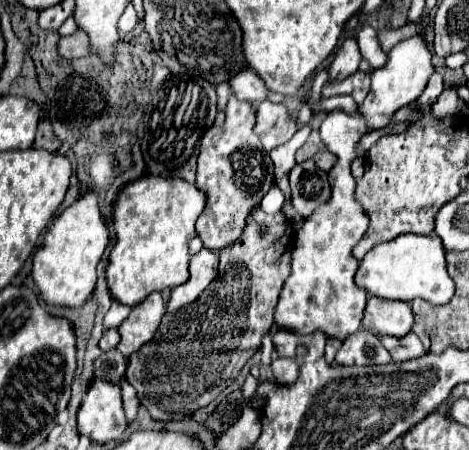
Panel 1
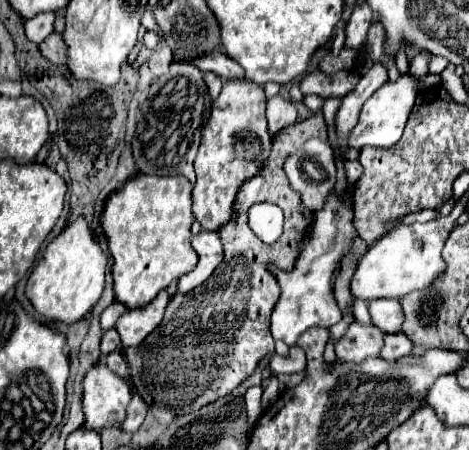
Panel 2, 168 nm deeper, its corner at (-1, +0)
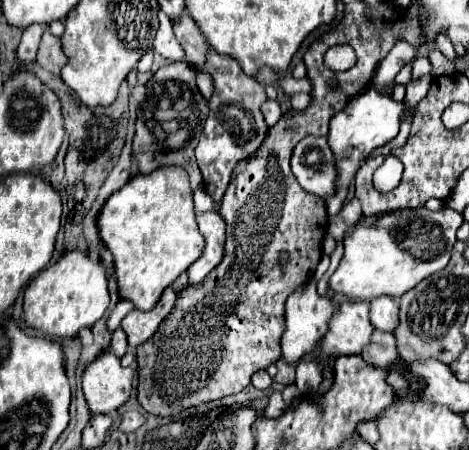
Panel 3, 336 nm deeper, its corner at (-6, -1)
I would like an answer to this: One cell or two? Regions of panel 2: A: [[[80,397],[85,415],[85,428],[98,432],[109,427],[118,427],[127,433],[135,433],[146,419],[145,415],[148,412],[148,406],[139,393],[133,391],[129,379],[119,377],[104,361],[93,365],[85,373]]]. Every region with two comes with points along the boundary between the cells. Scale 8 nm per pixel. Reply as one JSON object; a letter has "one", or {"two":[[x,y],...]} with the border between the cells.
{"A":{"two":[[133,391],[125,409],[125,416],[120,423],[120,428]]}}

